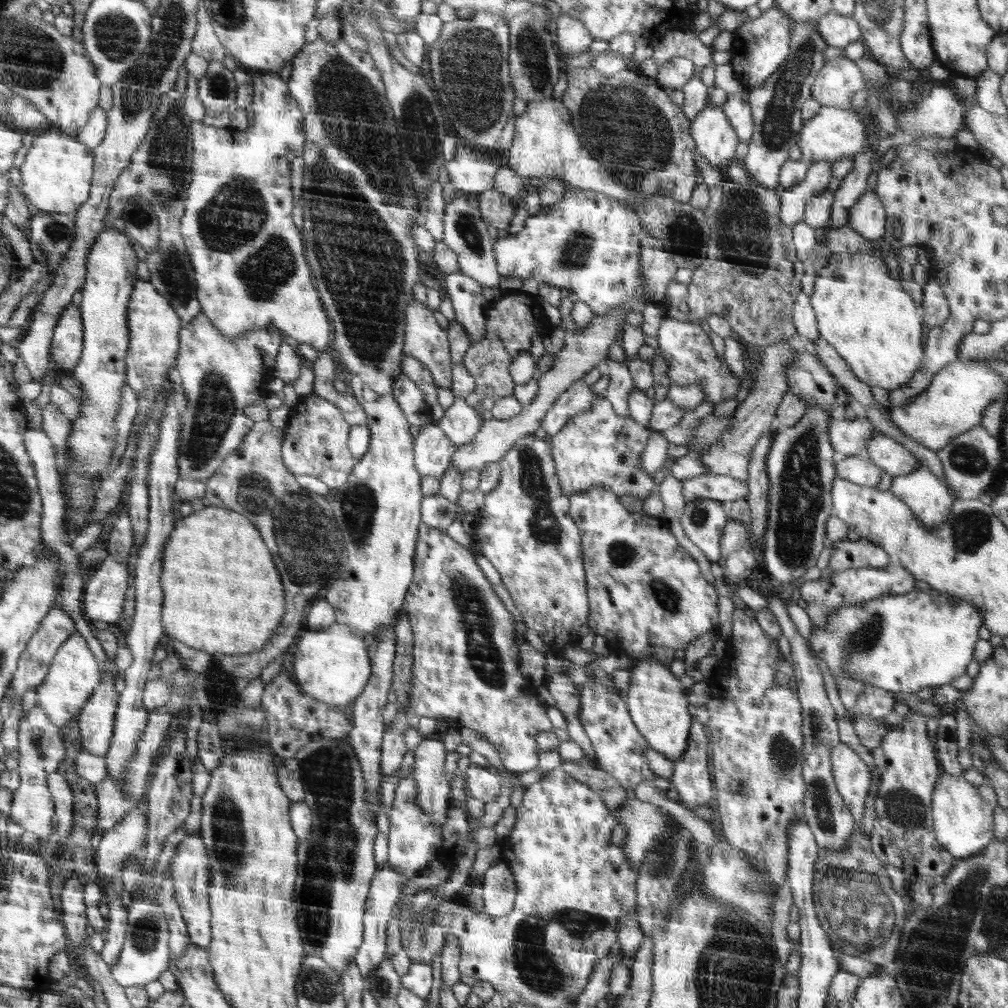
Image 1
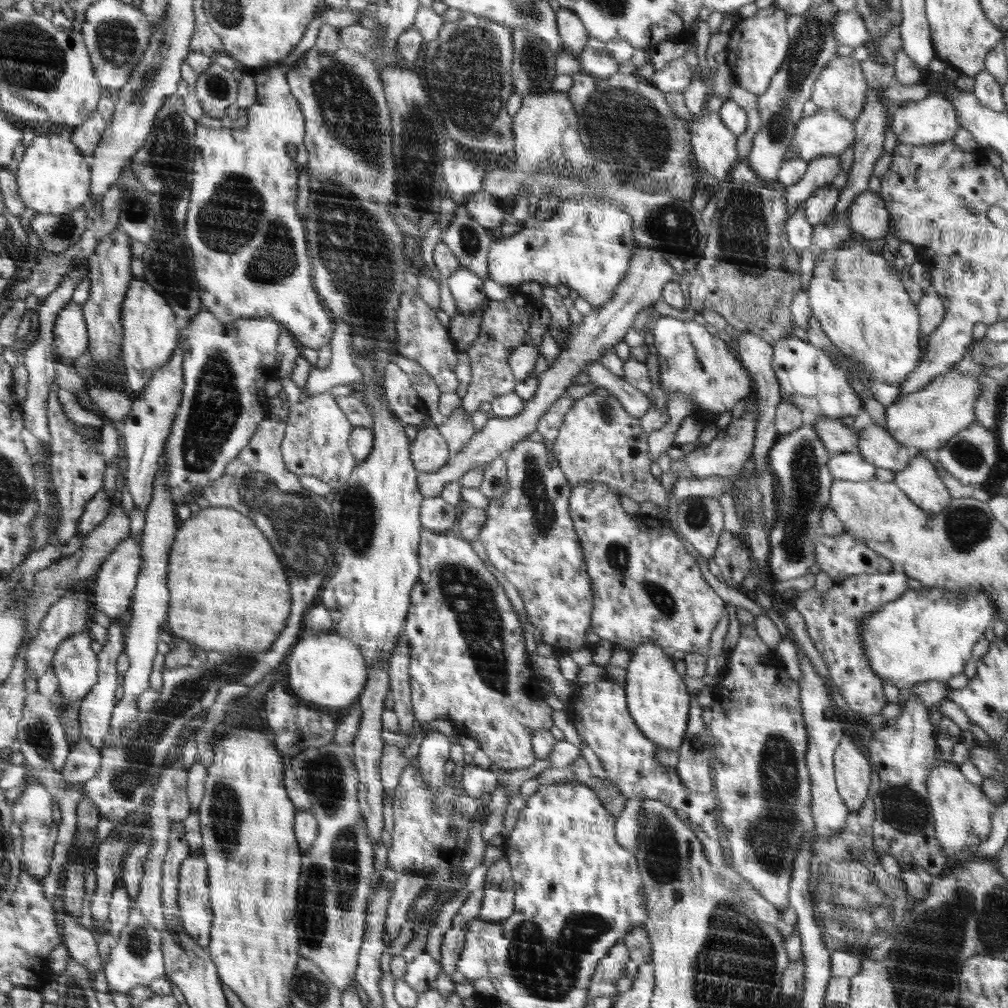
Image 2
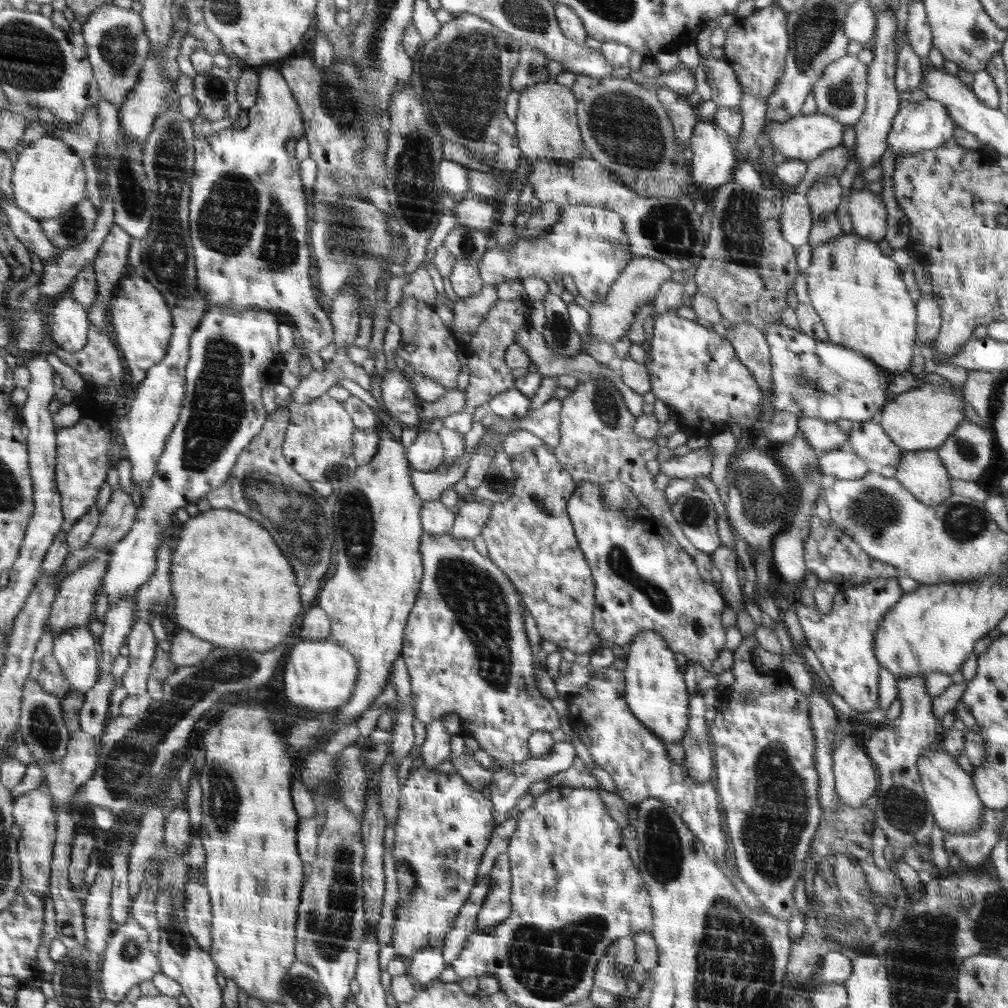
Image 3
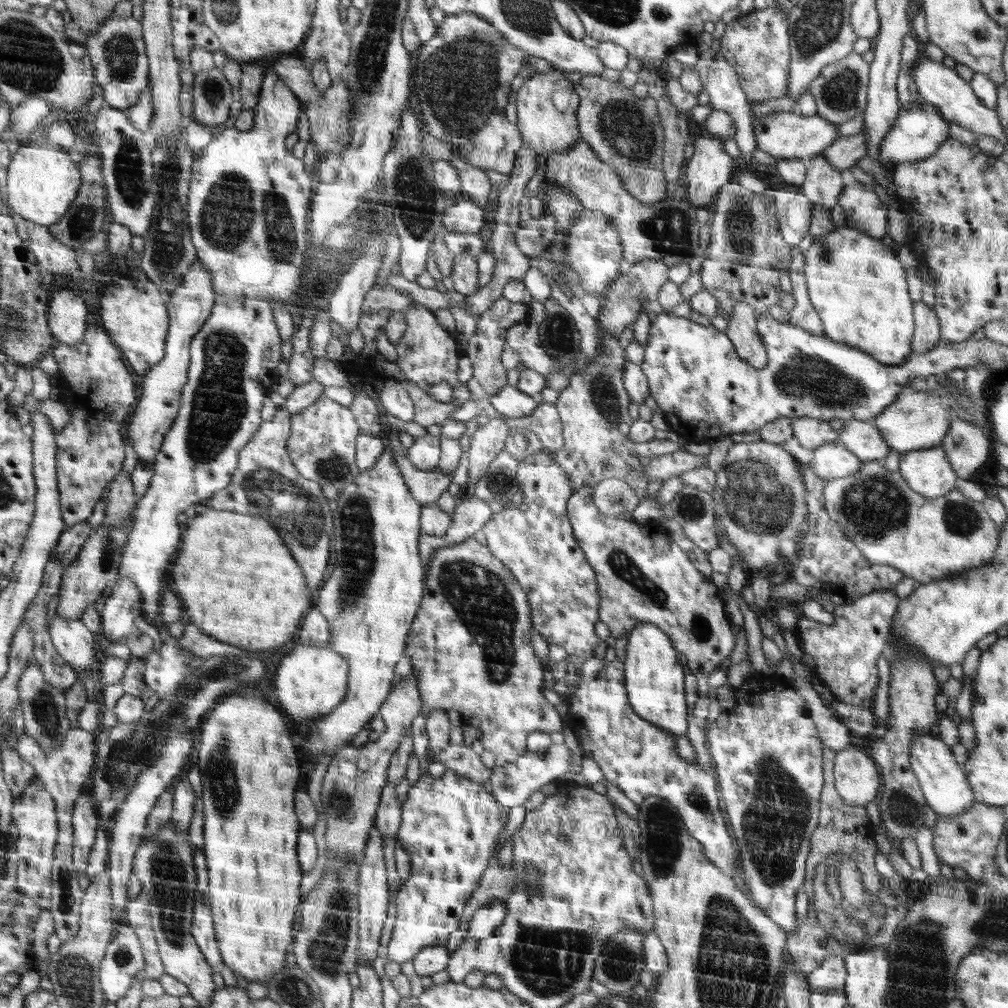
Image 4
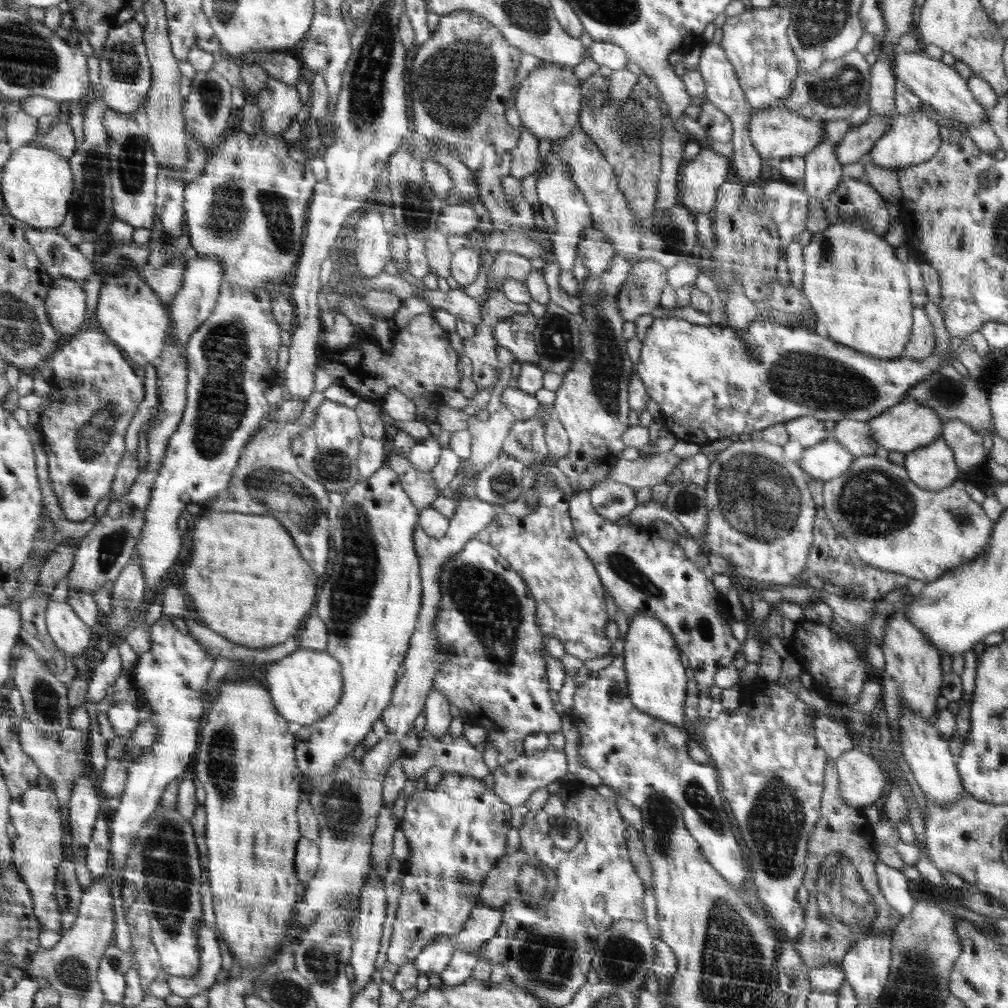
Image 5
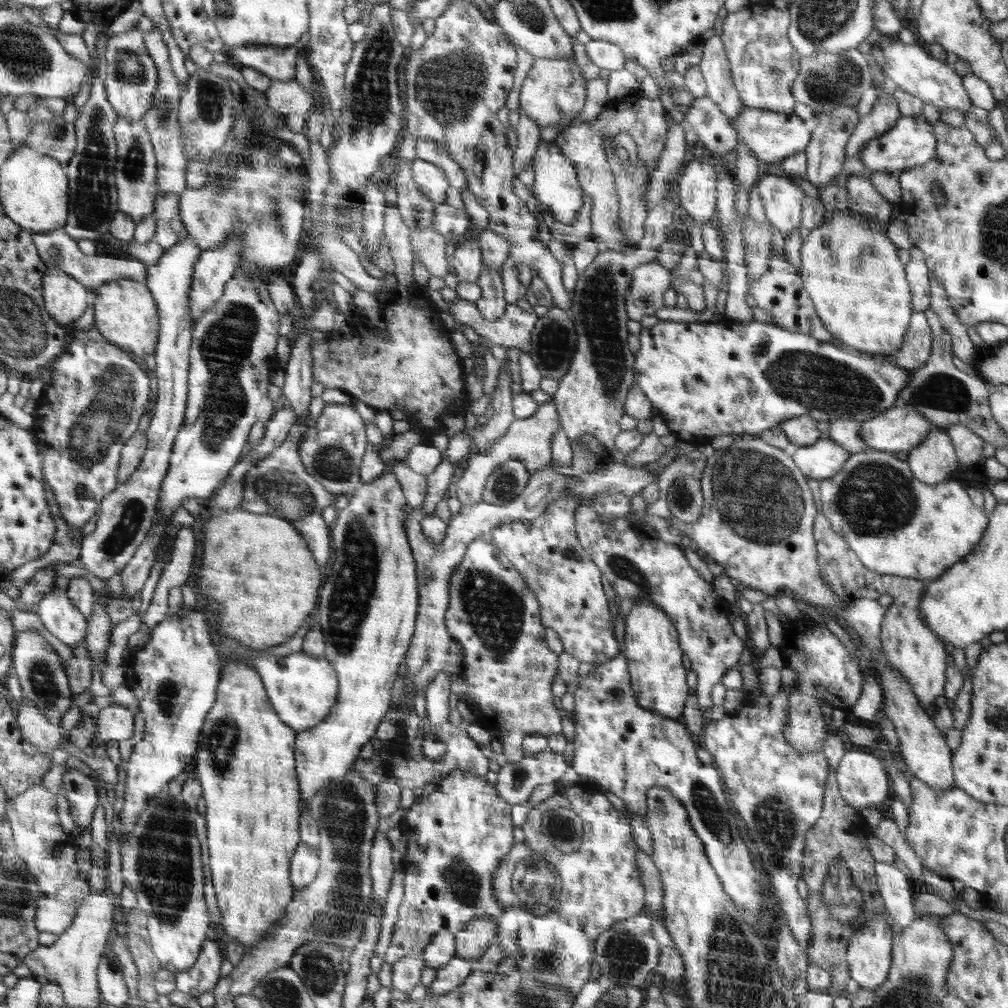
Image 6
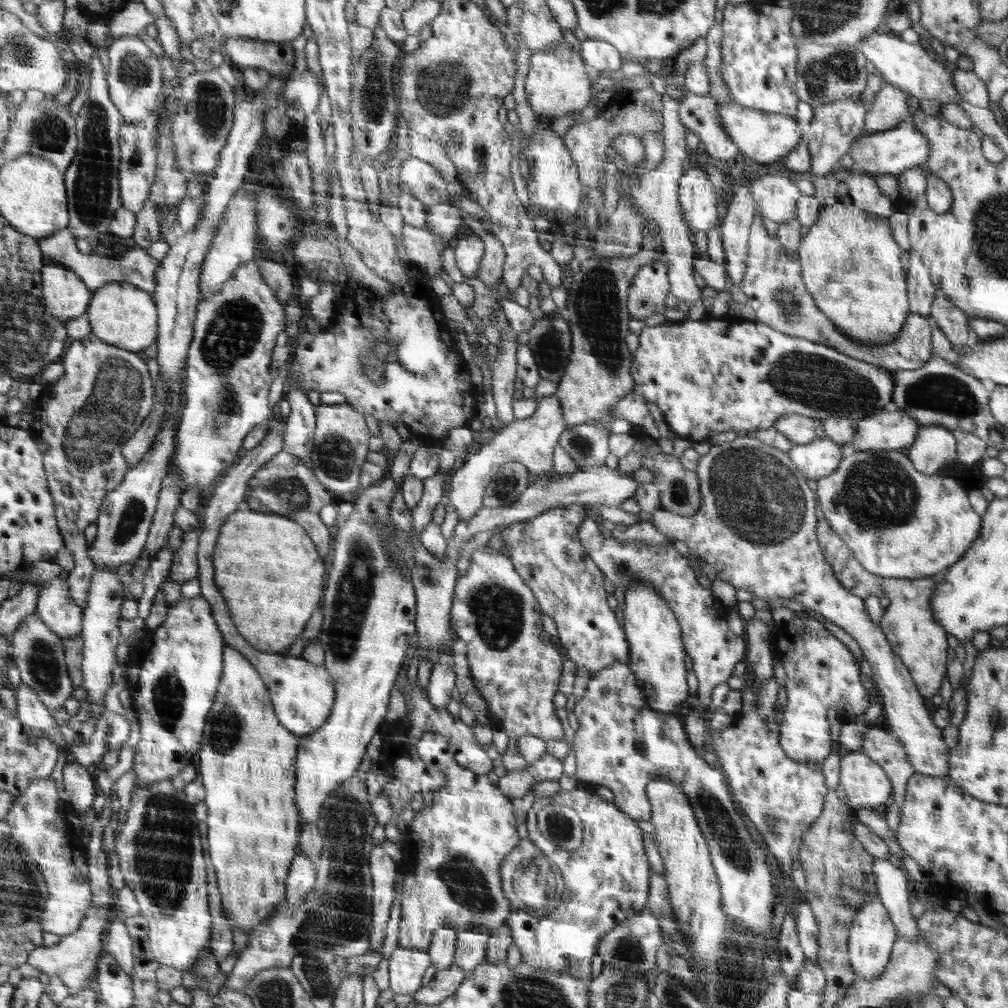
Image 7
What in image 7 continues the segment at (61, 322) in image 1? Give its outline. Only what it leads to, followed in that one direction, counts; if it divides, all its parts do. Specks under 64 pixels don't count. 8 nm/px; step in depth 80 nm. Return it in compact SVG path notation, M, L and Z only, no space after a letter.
M44 262L45 307L59 322L68 322L89 310L92 291L75 271L61 263Z

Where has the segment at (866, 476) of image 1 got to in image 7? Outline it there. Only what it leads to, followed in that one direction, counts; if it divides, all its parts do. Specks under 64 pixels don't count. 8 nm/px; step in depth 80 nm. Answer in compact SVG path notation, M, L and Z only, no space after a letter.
M825 437L806 445L795 445L787 456L804 477L818 480L832 474L838 468L844 458L843 449Z

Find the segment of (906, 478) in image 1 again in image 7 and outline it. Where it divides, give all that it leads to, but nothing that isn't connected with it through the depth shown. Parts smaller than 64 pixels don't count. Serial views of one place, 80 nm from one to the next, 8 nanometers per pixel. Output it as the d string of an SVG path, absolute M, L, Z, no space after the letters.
M934 424L921 425L908 458L918 472L937 475L943 466L957 461L956 446L952 430Z

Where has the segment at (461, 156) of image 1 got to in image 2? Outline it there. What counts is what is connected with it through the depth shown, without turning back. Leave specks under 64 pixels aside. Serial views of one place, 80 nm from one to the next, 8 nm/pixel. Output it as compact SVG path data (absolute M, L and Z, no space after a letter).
M450 158L442 161L442 174L448 187L447 194L458 204L464 204L472 193L482 188L486 166L464 158Z

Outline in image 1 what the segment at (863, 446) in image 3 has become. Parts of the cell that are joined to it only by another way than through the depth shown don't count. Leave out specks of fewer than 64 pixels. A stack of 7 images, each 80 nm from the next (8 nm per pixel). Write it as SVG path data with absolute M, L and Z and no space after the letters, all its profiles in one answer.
M875 431L866 447L866 458L892 477L910 474L919 467L917 458L882 432Z

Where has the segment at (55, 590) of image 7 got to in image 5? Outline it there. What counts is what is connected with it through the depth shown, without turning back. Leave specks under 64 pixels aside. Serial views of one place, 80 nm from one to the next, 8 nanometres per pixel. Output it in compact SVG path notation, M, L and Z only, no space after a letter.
M49 599L46 609L47 629L60 650L68 658L80 658L86 653L92 630L68 602Z

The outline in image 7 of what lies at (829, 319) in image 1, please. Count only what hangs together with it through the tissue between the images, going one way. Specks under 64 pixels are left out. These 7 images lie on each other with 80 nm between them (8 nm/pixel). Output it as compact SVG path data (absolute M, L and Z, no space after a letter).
M846 203L824 205L817 221L810 226L809 232L801 240L796 257L801 264L805 289L812 296L814 305L830 319L842 335L860 345L890 345L898 331L906 323L909 313L906 295L906 270L900 263L902 249L894 241L888 218L872 215L866 210Z

